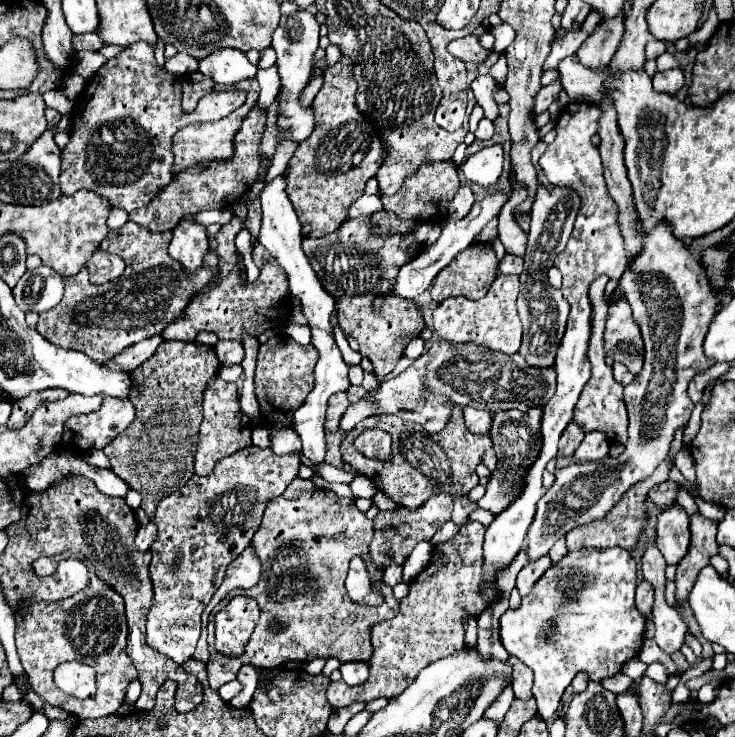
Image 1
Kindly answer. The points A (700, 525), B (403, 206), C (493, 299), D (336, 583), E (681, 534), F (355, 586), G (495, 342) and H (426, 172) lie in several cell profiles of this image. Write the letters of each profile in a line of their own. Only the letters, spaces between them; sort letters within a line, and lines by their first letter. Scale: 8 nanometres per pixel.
A
B H
C G
D
E
F

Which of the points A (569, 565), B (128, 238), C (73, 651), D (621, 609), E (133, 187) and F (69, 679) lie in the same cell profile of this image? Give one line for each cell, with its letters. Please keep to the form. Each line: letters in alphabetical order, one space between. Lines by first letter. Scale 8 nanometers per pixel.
A D
B
C
E
F

